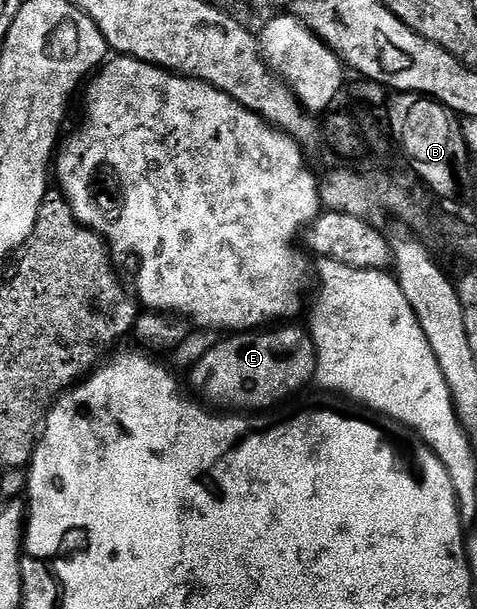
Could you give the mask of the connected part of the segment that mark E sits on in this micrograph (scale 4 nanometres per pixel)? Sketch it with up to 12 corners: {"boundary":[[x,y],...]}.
{"boundary":[[299,324],[235,332],[190,367],[223,412],[267,412],[315,377]]}

